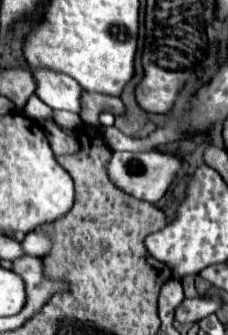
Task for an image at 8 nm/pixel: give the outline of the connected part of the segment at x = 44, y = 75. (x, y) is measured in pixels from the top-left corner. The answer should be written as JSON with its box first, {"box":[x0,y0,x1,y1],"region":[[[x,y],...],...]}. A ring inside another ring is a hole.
{"box":[29,66,83,114],"region":[[[29,66],[29,70],[33,72],[33,78],[37,80],[37,96],[49,108],[53,108],[53,110],[71,110],[71,112],[79,114],[79,110],[81,110],[79,98],[81,98],[83,90],[81,90],[81,86],[75,80],[71,80],[69,76],[63,76],[59,72],[49,72],[47,68],[33,68],[33,66]]]}

